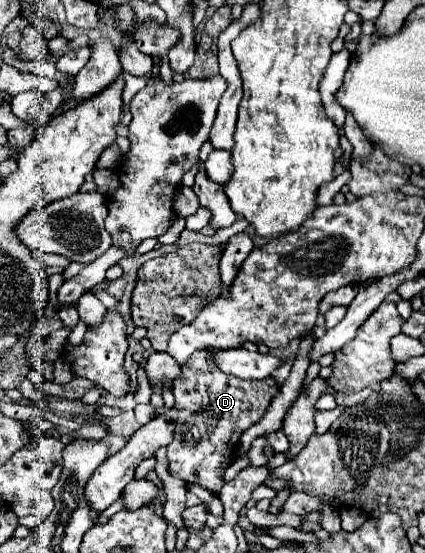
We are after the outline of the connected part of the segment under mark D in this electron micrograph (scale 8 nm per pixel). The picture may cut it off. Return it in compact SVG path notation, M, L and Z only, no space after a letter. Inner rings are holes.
M221 348L193 352L183 364L183 376L173 380L175 408L179 414L173 420L173 442L167 446L169 472L189 484L209 490L211 494L217 494L223 486L223 472L235 460L241 434L261 420L271 398L279 392L273 378L251 382L223 374L215 364L215 352L219 350Z

